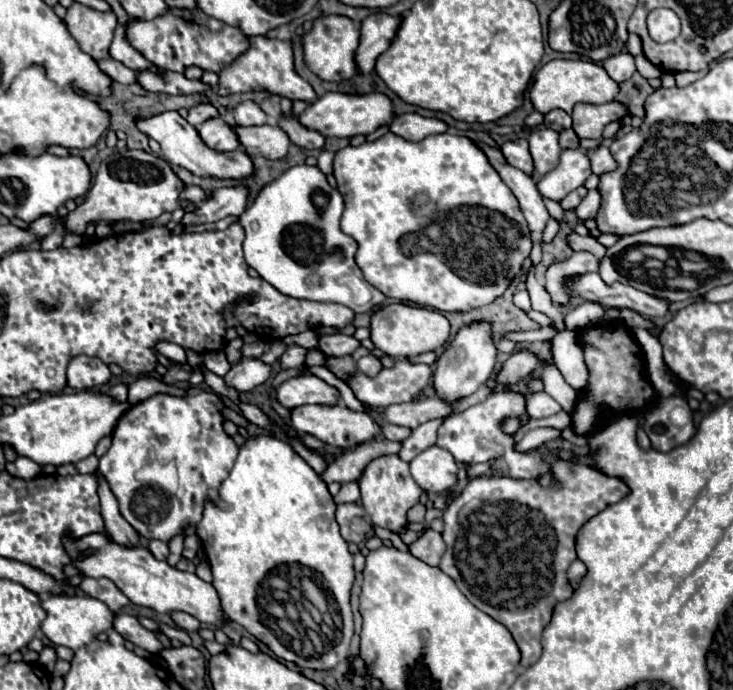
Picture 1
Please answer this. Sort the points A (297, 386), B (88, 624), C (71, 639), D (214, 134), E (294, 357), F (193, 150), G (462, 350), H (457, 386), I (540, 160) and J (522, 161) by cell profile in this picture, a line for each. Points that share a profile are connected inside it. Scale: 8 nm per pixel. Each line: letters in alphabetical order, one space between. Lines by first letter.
A
B C
D
E
F
G H
I
J

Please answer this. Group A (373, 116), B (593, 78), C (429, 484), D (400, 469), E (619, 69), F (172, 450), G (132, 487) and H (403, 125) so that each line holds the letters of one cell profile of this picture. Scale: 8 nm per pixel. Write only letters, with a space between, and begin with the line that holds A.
A
B
C
D
E
F G
H

